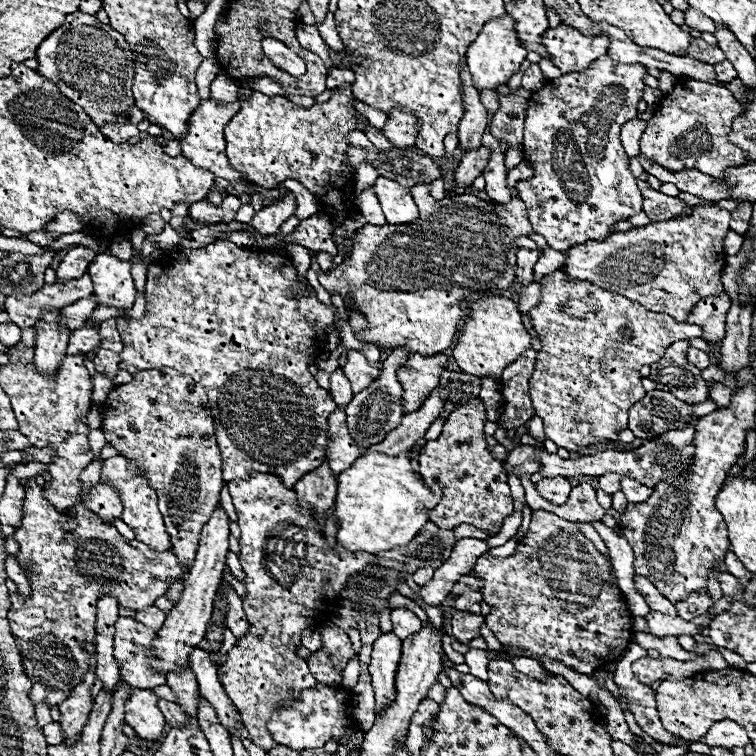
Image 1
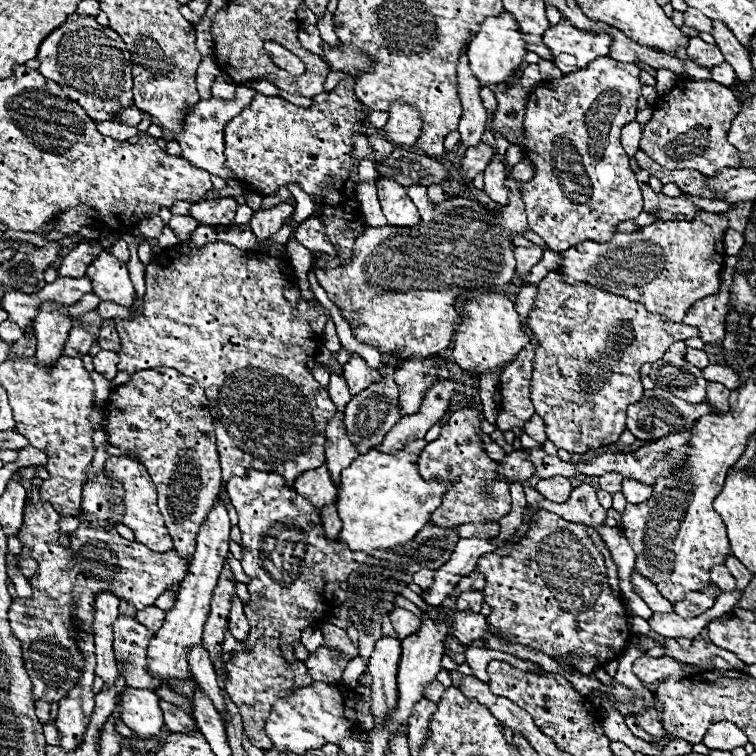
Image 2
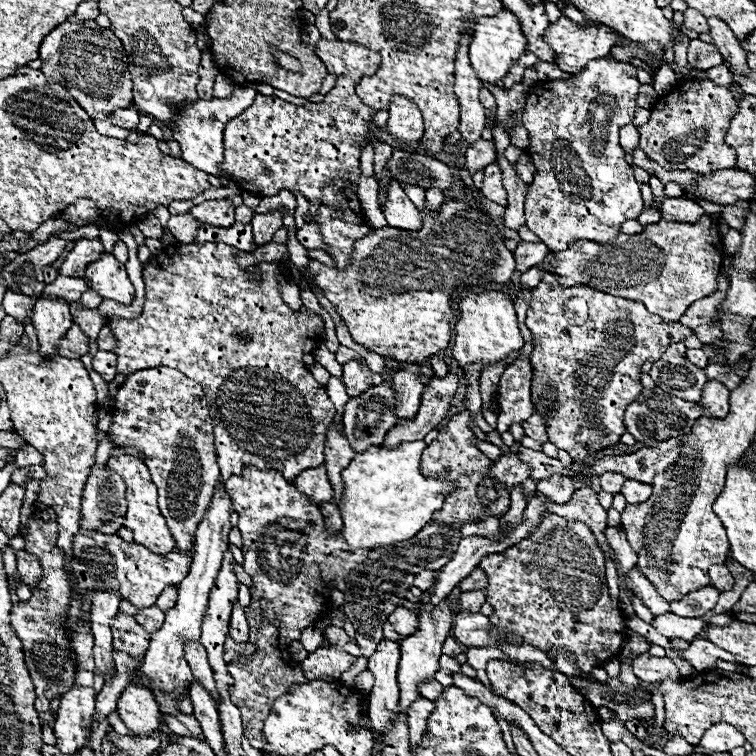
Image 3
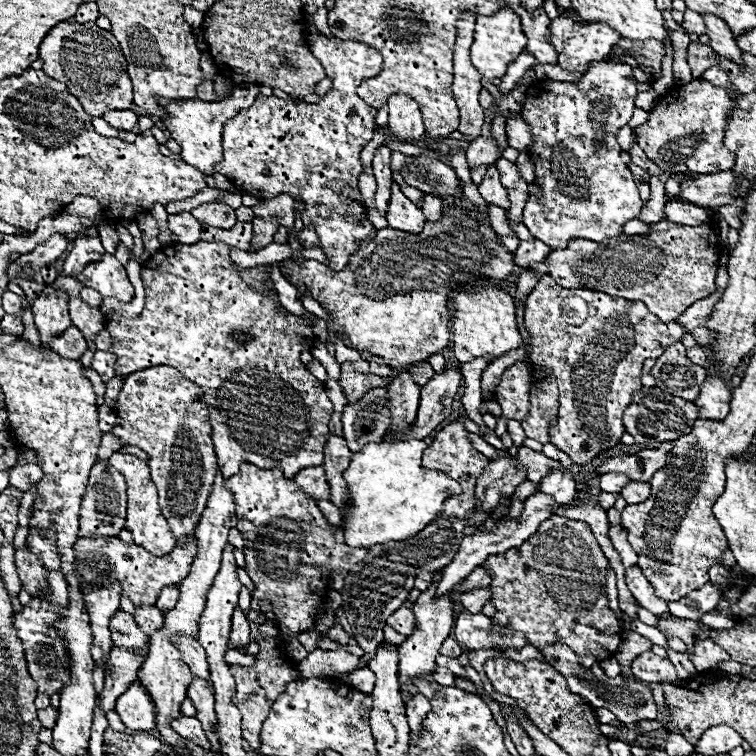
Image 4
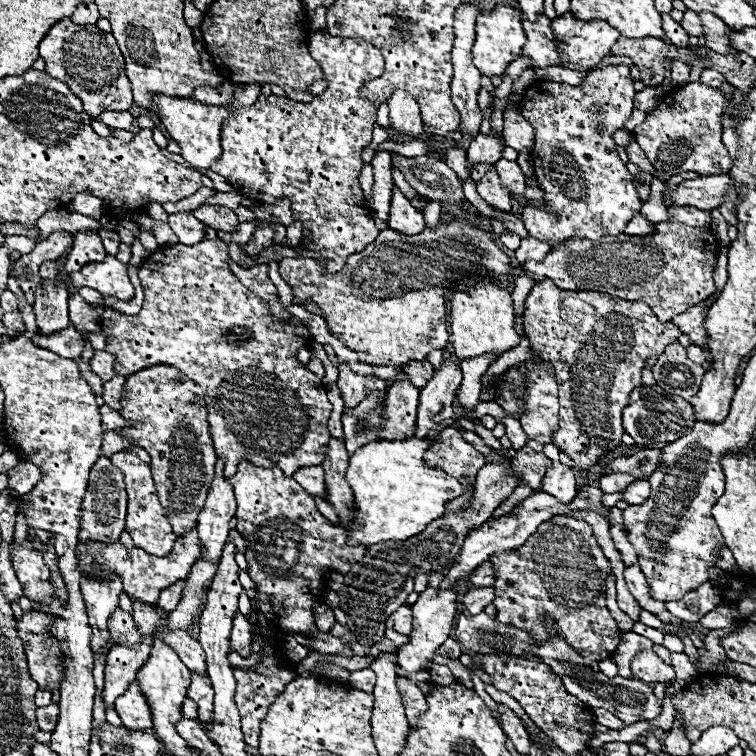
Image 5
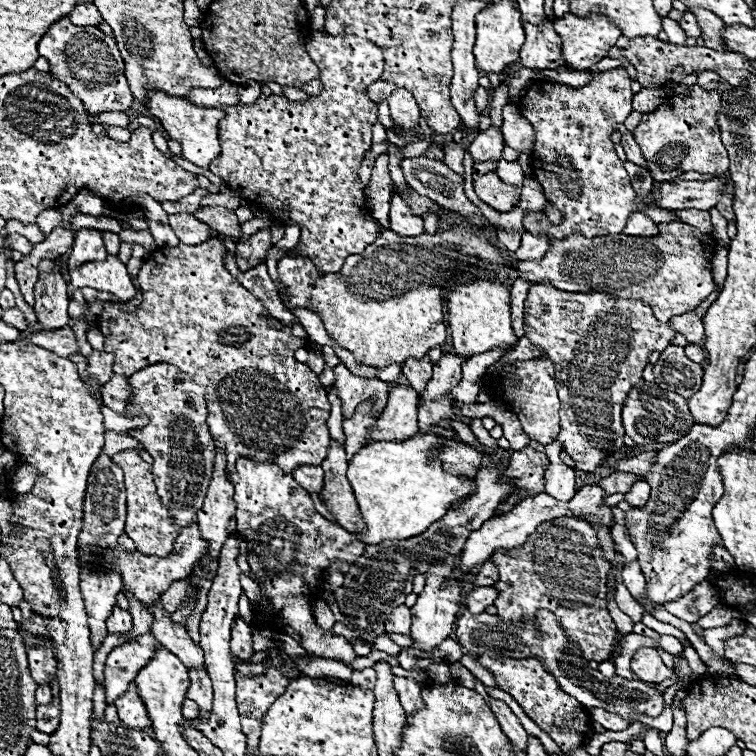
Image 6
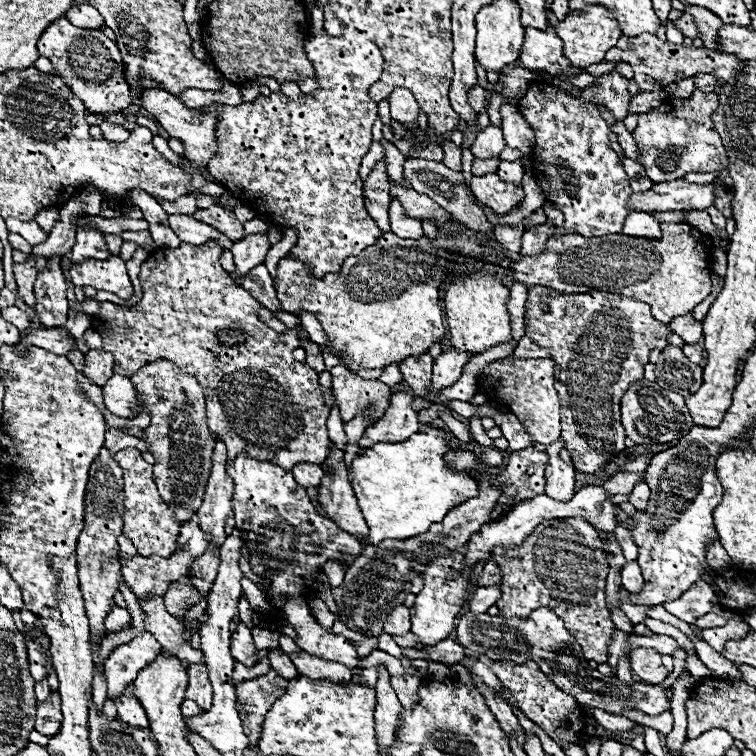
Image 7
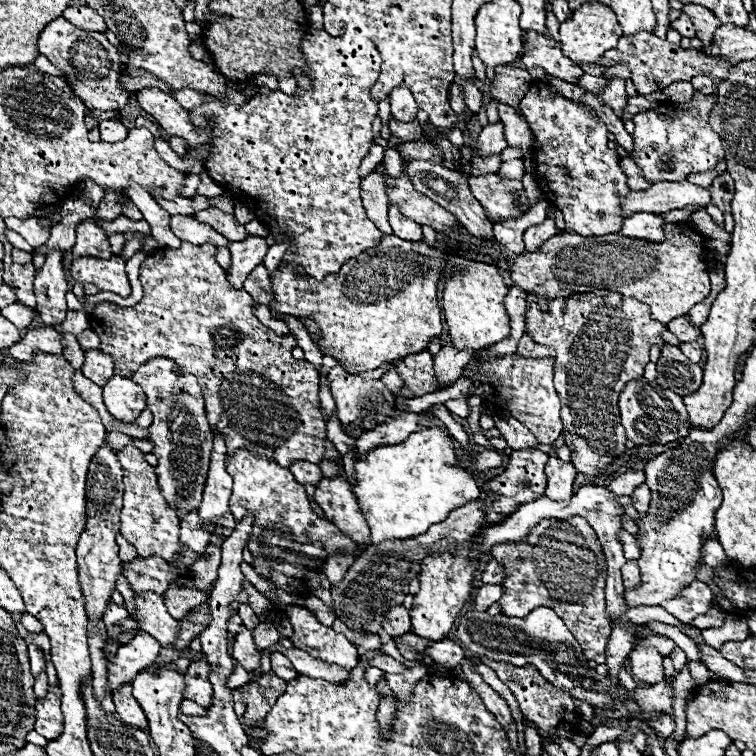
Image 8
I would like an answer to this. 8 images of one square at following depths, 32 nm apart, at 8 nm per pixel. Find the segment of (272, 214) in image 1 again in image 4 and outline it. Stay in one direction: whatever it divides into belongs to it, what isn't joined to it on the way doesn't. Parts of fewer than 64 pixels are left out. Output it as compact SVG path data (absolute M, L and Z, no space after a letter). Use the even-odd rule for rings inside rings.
M254 218L254 238L250 242L248 252L258 252L260 248L272 244L272 236L280 226L278 218Z

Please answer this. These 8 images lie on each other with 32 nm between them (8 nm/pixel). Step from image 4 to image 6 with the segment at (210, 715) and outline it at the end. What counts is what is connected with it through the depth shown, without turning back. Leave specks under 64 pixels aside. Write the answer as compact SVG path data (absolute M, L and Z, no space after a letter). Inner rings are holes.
M190 668L190 686L186 698L194 700L200 706L200 716L206 716L212 708L212 684L206 674L206 668Z

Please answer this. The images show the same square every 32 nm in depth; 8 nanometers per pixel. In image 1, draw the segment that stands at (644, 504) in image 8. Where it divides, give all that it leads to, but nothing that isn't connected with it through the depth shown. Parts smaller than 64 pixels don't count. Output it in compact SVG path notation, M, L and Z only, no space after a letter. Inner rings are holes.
M624 476L624 478L622 478L622 492L626 494L628 502L640 504L640 502L644 502L644 500L650 498L652 488L648 488L648 486L644 486L644 484L640 484L640 482L630 480L628 476Z

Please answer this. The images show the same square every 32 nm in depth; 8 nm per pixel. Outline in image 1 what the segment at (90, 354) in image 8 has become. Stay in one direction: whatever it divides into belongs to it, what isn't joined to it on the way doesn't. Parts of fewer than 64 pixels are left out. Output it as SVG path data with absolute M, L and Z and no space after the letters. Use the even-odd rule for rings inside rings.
M100 348L98 354L94 356L94 366L96 366L96 372L104 374L106 378L114 378L118 374L118 360L120 356L112 350L104 350Z

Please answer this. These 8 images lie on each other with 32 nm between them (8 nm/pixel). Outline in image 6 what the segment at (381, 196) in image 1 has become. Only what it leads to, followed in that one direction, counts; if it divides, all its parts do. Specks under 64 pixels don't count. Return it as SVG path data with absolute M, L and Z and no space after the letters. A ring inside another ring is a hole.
M398 194L392 196L390 230L394 230L398 236L420 236L424 232L424 220L412 216L410 208L400 200Z

